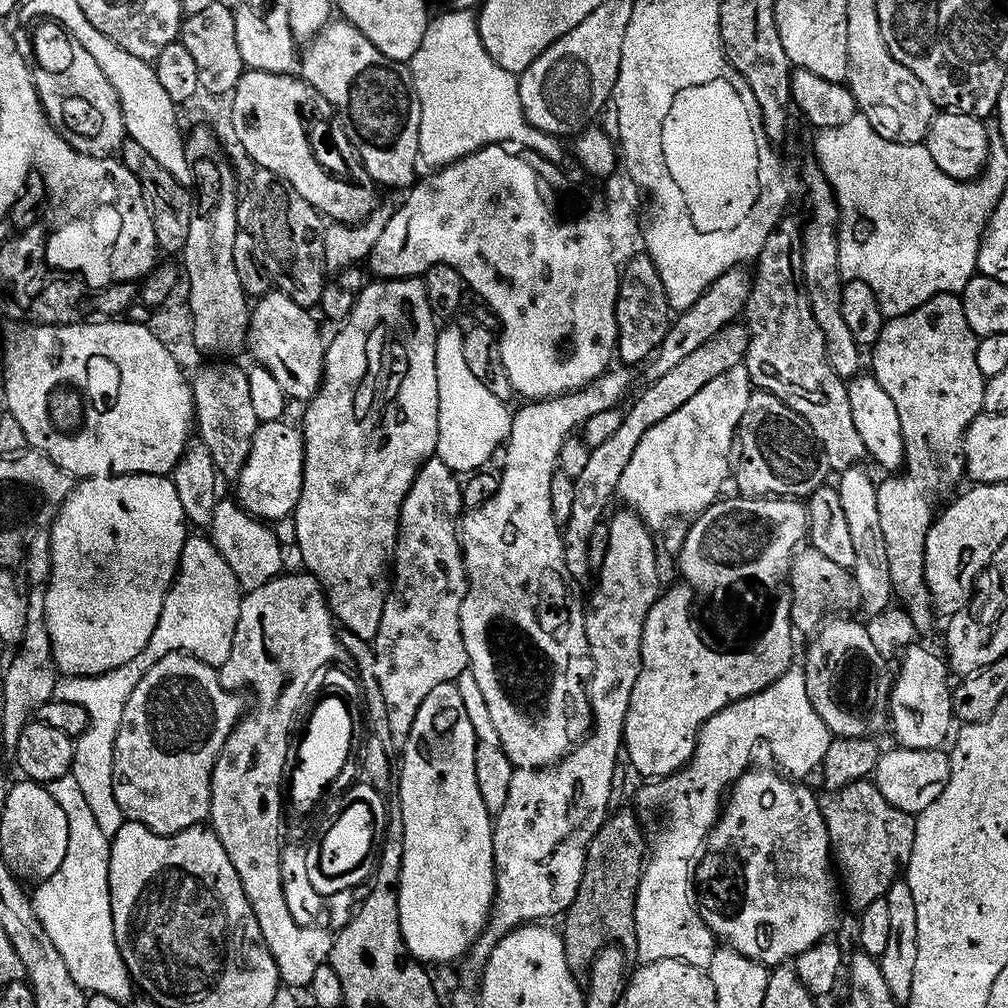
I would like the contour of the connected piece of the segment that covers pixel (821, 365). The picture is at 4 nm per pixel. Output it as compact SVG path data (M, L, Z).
M788 248L760 249L752 276L752 293L746 309L748 355L746 367L759 391L776 396L790 406L814 430L823 459L836 474L865 463L868 451L862 446L854 414L848 405L848 384L828 361L822 330L814 322L808 295L804 292L794 252Z

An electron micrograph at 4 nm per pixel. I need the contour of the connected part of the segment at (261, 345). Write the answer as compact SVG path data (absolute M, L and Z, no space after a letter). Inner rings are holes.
M272 290L255 301L248 322L247 351L252 351L253 361L264 367L278 380L287 399L311 401L317 395L324 375L326 340L320 337L313 313L298 306L284 292Z

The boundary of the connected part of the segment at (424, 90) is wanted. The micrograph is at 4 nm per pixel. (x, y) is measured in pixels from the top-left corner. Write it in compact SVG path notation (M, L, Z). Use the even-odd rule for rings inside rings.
M448 12L429 23L422 38L418 54L410 61L410 79L416 96L420 99L421 128L419 159L433 164L439 170L485 147L484 132L489 141L501 139L504 119L520 120L520 81L513 73L502 70L486 50L480 37L480 26L475 15L468 12Z

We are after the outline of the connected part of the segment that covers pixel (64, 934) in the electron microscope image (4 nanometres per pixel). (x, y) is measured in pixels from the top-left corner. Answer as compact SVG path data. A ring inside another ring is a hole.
M71 774L50 782L46 787L48 793L54 798L54 802L58 802L58 806L62 806L62 810L66 810L70 822L70 846L66 854L66 862L62 862L62 870L58 870L58 874L54 874L54 878L43 881L37 887L40 889L34 892L36 913L40 921L44 923L46 934L50 934L50 940L54 942L54 946L58 946L58 954L62 954L62 958L70 970L70 978L74 978L78 987L86 994L127 1002L131 998L132 992L134 993L134 985L132 975L128 972L126 962L118 950L118 942L114 934L114 914L110 898L111 839L98 826L98 821L94 818L94 813L90 810L81 787Z

